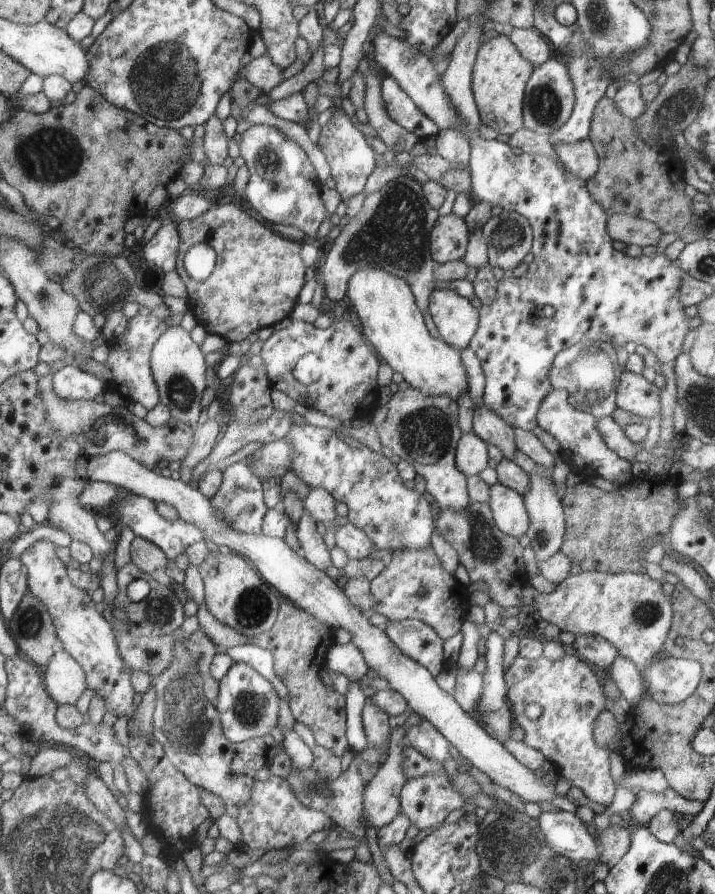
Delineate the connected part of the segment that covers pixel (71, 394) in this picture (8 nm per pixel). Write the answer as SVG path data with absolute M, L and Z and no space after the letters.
M74 364L58 370L52 376L54 392L66 401L94 401L106 391L106 383L92 374L74 368Z

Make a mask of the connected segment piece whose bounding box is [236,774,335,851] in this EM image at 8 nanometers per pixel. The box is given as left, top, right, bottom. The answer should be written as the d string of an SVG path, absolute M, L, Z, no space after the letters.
M271 775L266 781L258 779L252 784L252 796L246 804L238 804L237 824L242 834L242 847L250 849L263 849L266 851L276 848L289 848L294 842L302 842L314 834L325 830L333 830L333 820L324 812L306 807L306 802L298 798L294 788L284 778Z

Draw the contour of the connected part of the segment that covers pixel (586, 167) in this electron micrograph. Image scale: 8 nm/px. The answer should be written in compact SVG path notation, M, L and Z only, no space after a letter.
M589 139L571 144L560 142L560 144L554 144L553 147L566 170L578 174L580 178L588 181L598 172L598 154Z

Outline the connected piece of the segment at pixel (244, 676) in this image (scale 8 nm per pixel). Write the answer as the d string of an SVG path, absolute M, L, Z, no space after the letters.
M234 663L230 672L218 681L218 684L220 684L220 694L215 706L220 714L224 736L230 742L240 743L270 735L278 724L280 698L276 696L272 683L264 675L260 675L248 664Z

